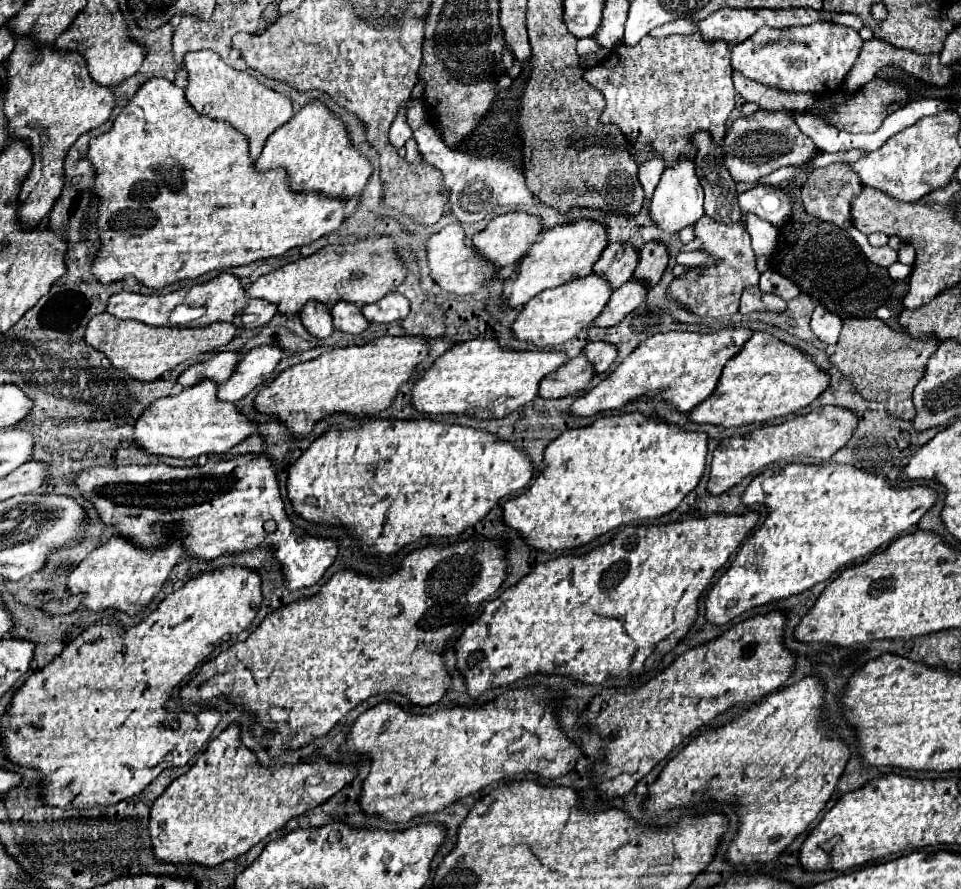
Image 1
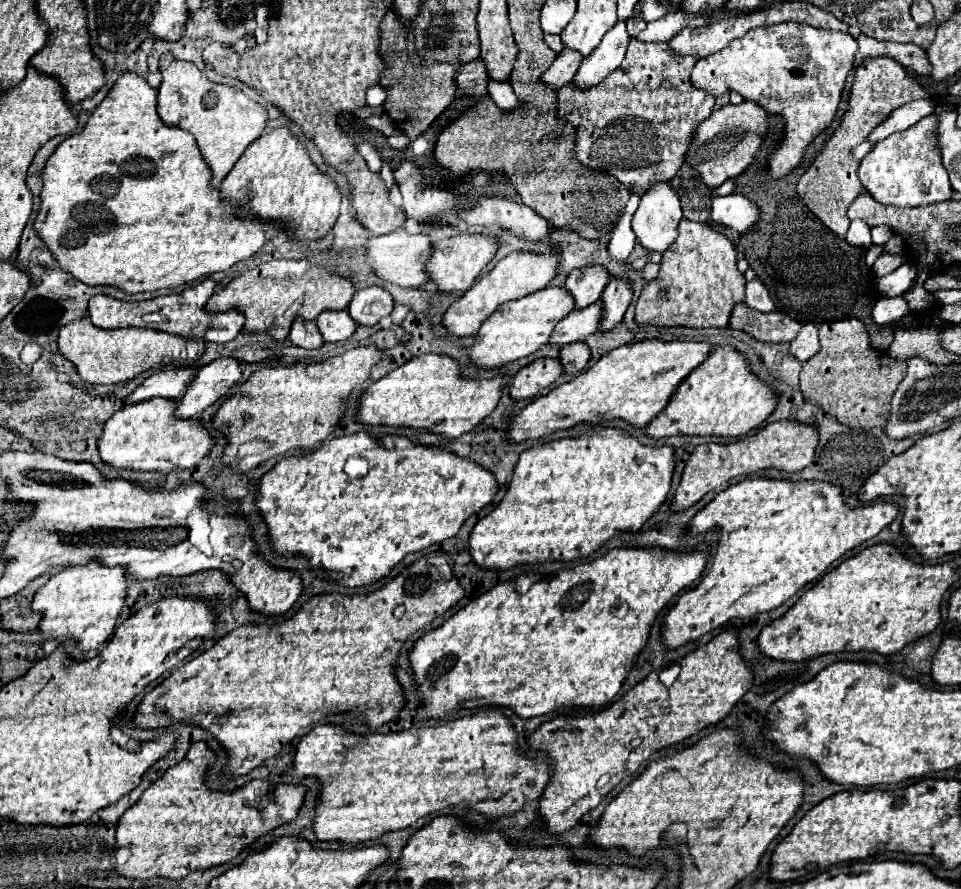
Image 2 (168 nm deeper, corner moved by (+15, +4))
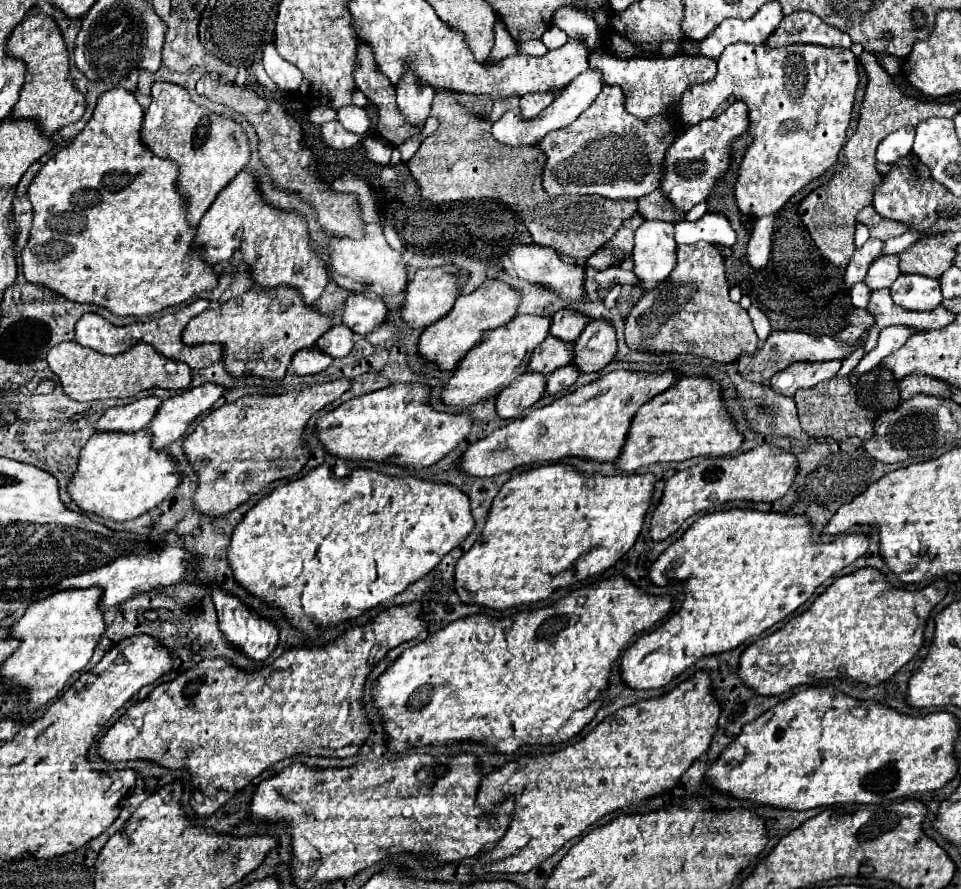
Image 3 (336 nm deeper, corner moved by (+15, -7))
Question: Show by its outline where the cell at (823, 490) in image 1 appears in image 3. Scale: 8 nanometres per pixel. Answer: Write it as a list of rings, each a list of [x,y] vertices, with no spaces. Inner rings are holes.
[[[730,508],[730,510],[720,510],[720,512],[712,512],[712,514],[704,514],[700,516],[670,548],[666,548],[660,558],[652,564],[650,572],[648,572],[648,578],[658,584],[658,586],[668,586],[668,584],[676,584],[680,582],[682,584],[682,602],[678,606],[678,610],[666,620],[662,622],[656,630],[640,636],[622,656],[622,678],[624,682],[630,686],[630,688],[660,688],[660,686],[666,686],[668,682],[672,682],[682,670],[686,670],[688,666],[692,666],[698,658],[702,656],[710,656],[710,654],[718,654],[718,652],[726,652],[726,650],[732,650],[736,648],[738,644],[742,644],[744,640],[752,638],[752,636],[760,636],[764,630],[772,628],[776,622],[784,620],[786,616],[790,616],[794,610],[798,610],[798,606],[802,606],[814,592],[820,584],[824,584],[830,576],[838,574],[842,568],[850,566],[854,560],[858,560],[860,556],[864,556],[868,552],[868,536],[866,534],[848,534],[848,536],[842,536],[842,538],[836,538],[832,544],[816,544],[812,542],[812,530],[814,530],[814,524],[812,520],[808,520],[804,514],[790,514],[790,512],[760,512],[760,510],[752,510],[752,508]]]

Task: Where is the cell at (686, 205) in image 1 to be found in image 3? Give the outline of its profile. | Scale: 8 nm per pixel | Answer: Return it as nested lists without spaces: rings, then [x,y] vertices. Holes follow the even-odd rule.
[[[644,220],[644,224],[636,230],[634,238],[634,274],[640,278],[644,290],[656,288],[660,282],[668,278],[672,268],[676,266],[676,240],[674,240],[674,224],[664,220]]]

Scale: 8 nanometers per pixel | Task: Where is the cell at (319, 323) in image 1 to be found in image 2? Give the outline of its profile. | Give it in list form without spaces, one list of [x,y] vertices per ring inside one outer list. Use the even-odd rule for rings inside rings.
[[[296,321],[288,339],[292,345],[302,349],[320,349],[324,345],[324,337],[320,337],[320,331],[312,321]]]

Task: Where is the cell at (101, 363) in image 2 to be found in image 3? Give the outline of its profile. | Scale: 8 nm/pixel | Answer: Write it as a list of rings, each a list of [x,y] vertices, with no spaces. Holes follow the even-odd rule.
[[[62,342],[48,352],[48,366],[58,376],[58,382],[64,386],[64,392],[78,400],[106,400],[106,398],[128,398],[146,388],[174,388],[174,376],[166,374],[166,356],[160,356],[150,344],[134,344],[128,352],[116,356],[104,356],[100,352],[92,352],[92,348],[80,348],[80,344]]]

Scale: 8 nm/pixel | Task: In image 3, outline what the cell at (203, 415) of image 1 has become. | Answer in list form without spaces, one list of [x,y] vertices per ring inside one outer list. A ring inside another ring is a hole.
[[[148,428],[122,436],[116,436],[116,432],[100,432],[100,436],[92,436],[80,452],[80,464],[68,490],[86,514],[122,522],[150,512],[162,500],[170,498],[182,478],[184,474],[180,472],[178,460],[166,450],[152,448],[152,432],[148,432]]]

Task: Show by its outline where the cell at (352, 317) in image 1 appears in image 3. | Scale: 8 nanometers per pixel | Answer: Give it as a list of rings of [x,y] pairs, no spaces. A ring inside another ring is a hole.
[[[338,324],[338,326],[332,326],[326,334],[322,334],[316,344],[322,352],[330,354],[332,358],[342,358],[350,354],[354,346],[352,338],[354,338],[354,332],[346,324]]]

